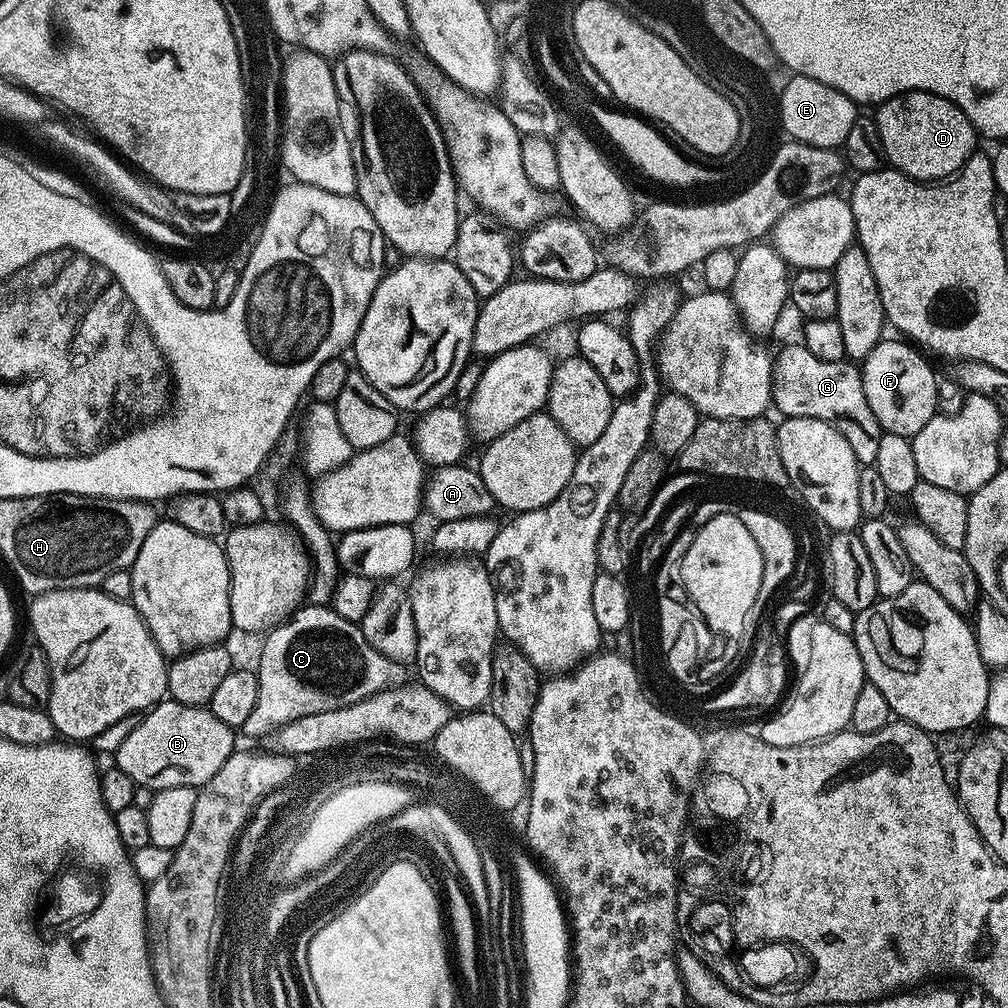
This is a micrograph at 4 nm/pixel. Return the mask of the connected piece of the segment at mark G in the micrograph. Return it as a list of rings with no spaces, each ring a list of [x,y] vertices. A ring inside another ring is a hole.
[[[804,343],[788,344],[780,353],[775,353],[772,362],[771,403],[781,412],[781,417],[805,416],[834,425],[842,438],[850,442],[857,464],[875,465],[882,429],[878,418],[874,418],[874,410],[870,410],[870,402],[866,402],[864,377],[855,363],[847,359],[822,362],[822,358],[814,358],[814,354],[806,350]]]

